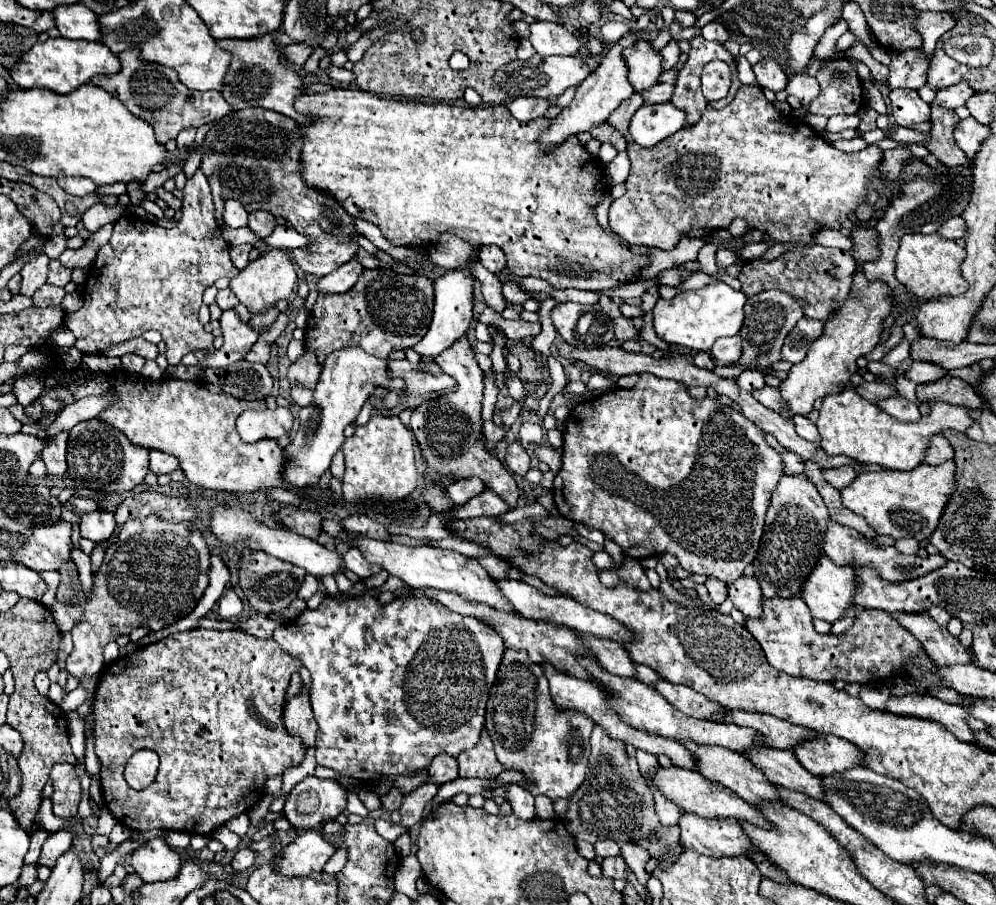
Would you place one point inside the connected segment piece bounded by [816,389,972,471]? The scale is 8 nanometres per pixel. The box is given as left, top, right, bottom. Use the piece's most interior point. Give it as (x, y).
(849, 425)

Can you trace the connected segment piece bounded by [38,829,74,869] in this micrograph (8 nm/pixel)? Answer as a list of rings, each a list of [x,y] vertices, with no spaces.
[[[56,831],[56,833],[52,833],[48,839],[46,839],[46,843],[44,843],[44,847],[42,847],[42,853],[40,853],[40,857],[38,857],[38,865],[46,865],[46,867],[54,867],[56,865],[56,861],[58,861],[58,857],[60,855],[64,855],[64,851],[68,851],[68,847],[70,847],[70,843],[72,843],[72,837],[74,837],[74,833],[72,831]]]

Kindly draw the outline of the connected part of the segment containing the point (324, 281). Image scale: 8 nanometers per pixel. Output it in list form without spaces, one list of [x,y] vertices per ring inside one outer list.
[[[352,259],[344,263],[342,267],[338,267],[336,271],[332,271],[330,275],[322,277],[318,281],[318,291],[320,293],[346,293],[348,289],[354,287],[360,273],[362,273],[362,265],[356,259]]]

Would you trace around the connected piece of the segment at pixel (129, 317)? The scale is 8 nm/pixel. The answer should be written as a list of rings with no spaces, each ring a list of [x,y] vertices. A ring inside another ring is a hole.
[[[200,169],[186,181],[182,192],[182,219],[174,229],[164,229],[136,217],[120,217],[108,245],[100,247],[94,261],[94,277],[88,277],[84,285],[84,307],[74,313],[66,313],[64,319],[64,325],[68,325],[68,329],[76,337],[74,347],[80,353],[102,355],[110,345],[140,337],[148,329],[160,331],[166,347],[170,349],[170,365],[178,365],[180,359],[190,351],[208,351],[212,347],[214,335],[206,333],[198,321],[202,293],[220,277],[236,275],[238,269],[232,265],[228,255],[228,243],[224,241],[220,227],[216,225],[210,185]]]

